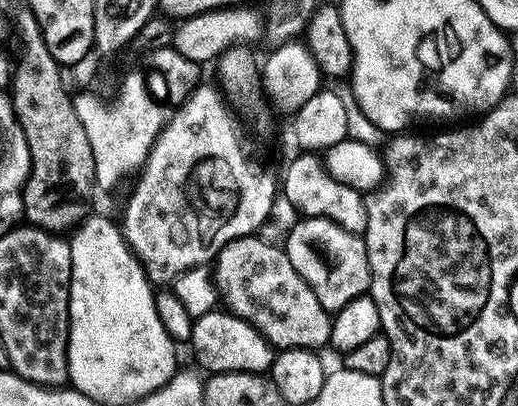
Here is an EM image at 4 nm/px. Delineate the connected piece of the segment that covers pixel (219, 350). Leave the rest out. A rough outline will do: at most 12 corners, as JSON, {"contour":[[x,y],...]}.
{"contour":[[220,307],[193,320],[209,374],[267,374],[274,346]]}

